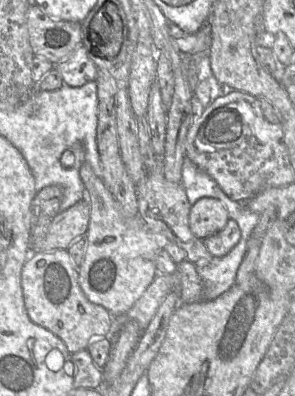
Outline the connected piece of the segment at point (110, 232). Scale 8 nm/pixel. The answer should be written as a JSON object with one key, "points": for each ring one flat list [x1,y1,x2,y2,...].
{"points":[[88,162,81,163,79,172,85,186,83,198,90,206,90,221,85,256,77,267,78,282,90,302,101,305,113,317,126,315,158,274,156,258,169,239,150,230,139,215,126,216]]}

